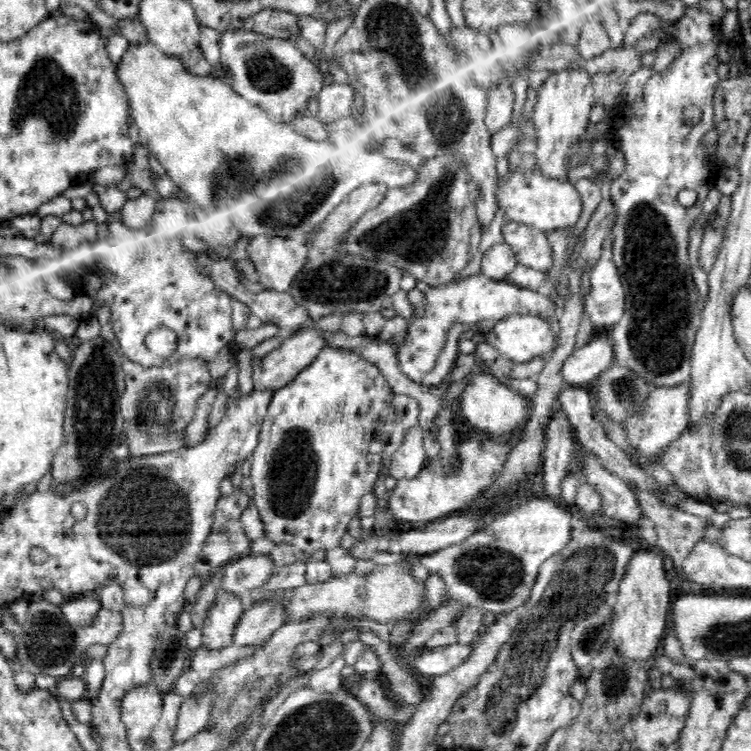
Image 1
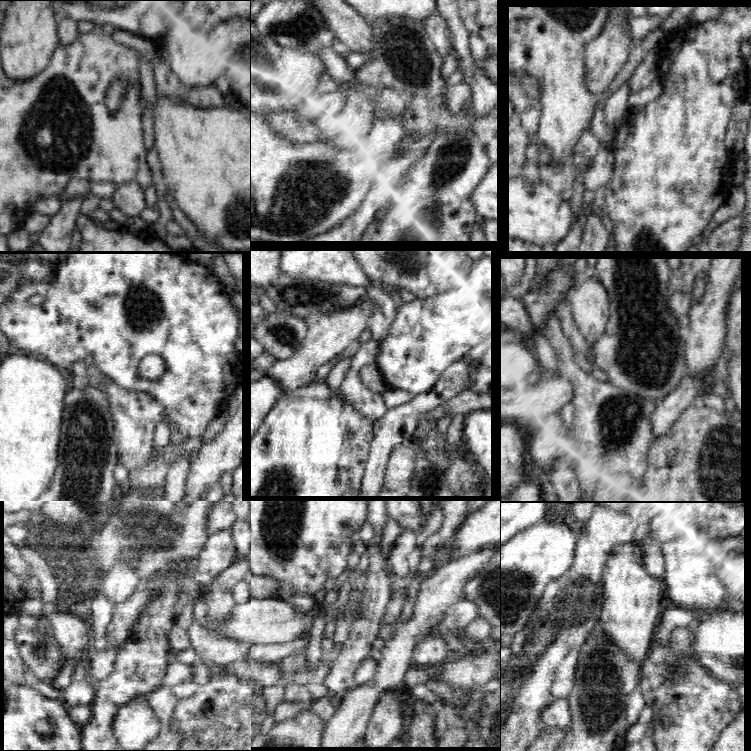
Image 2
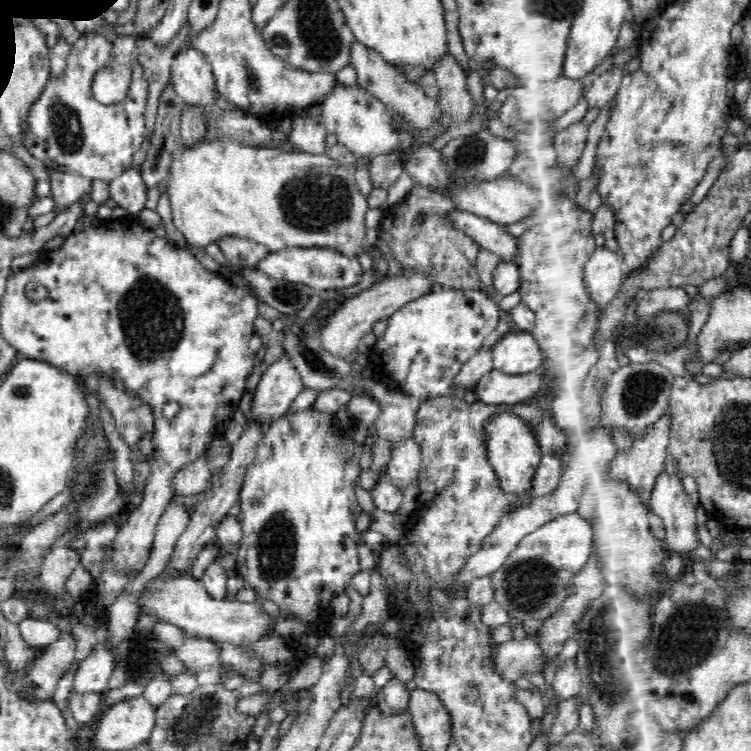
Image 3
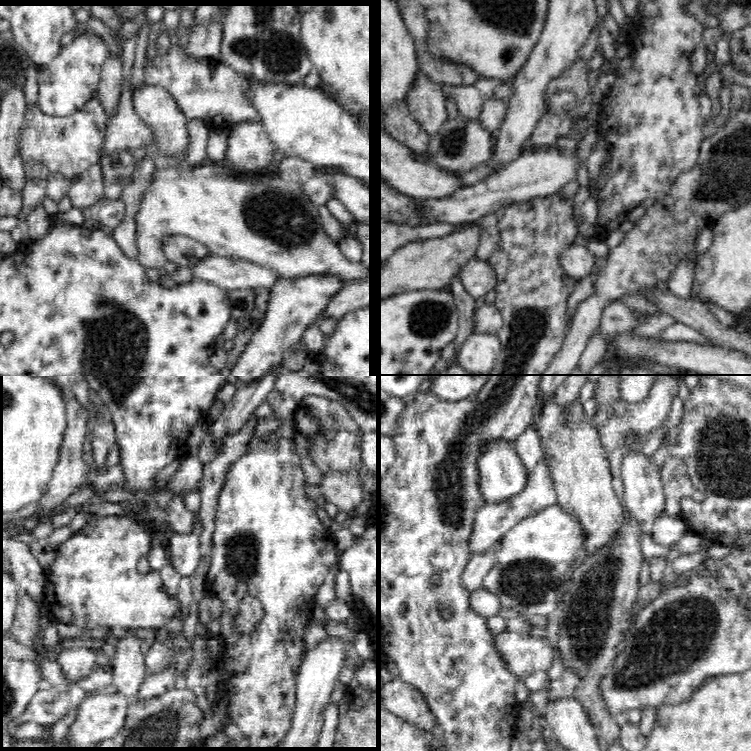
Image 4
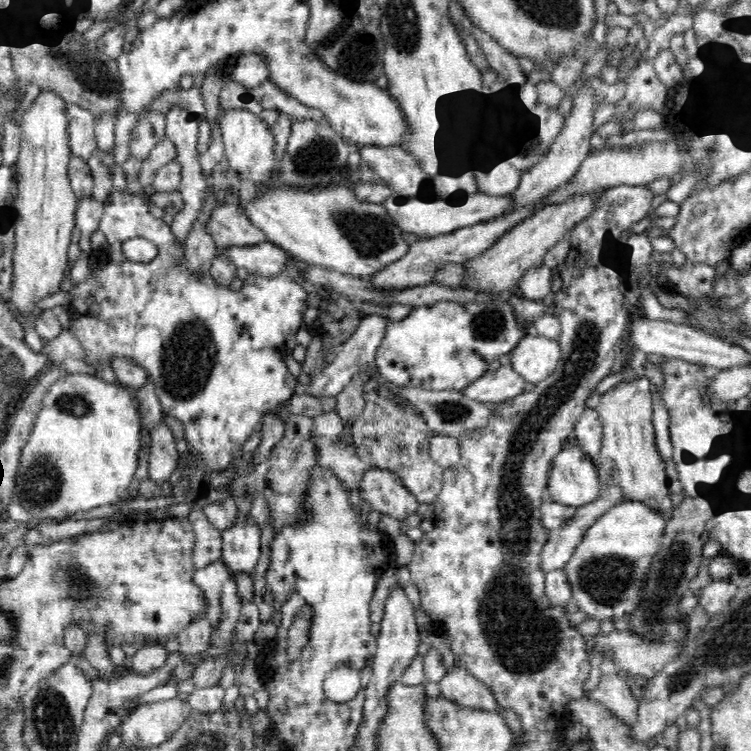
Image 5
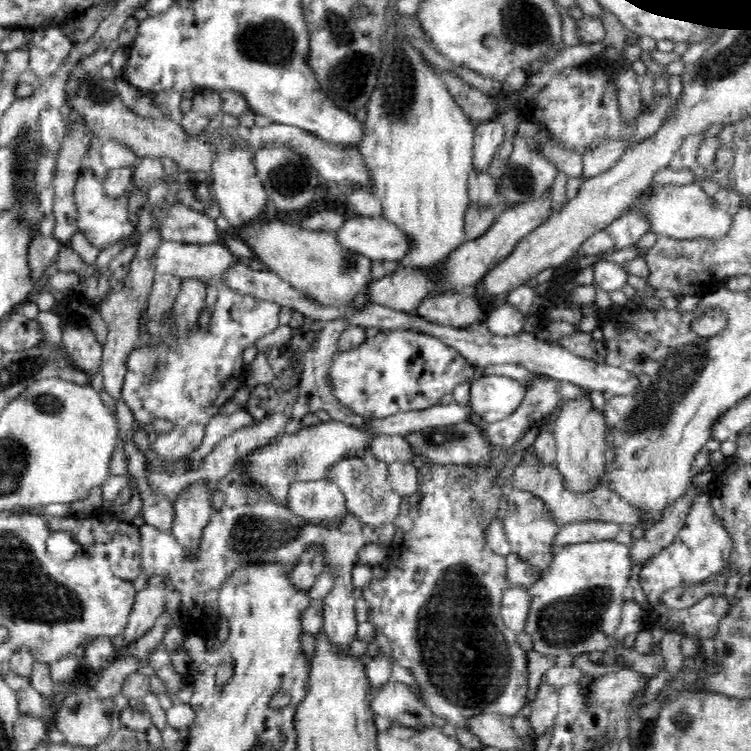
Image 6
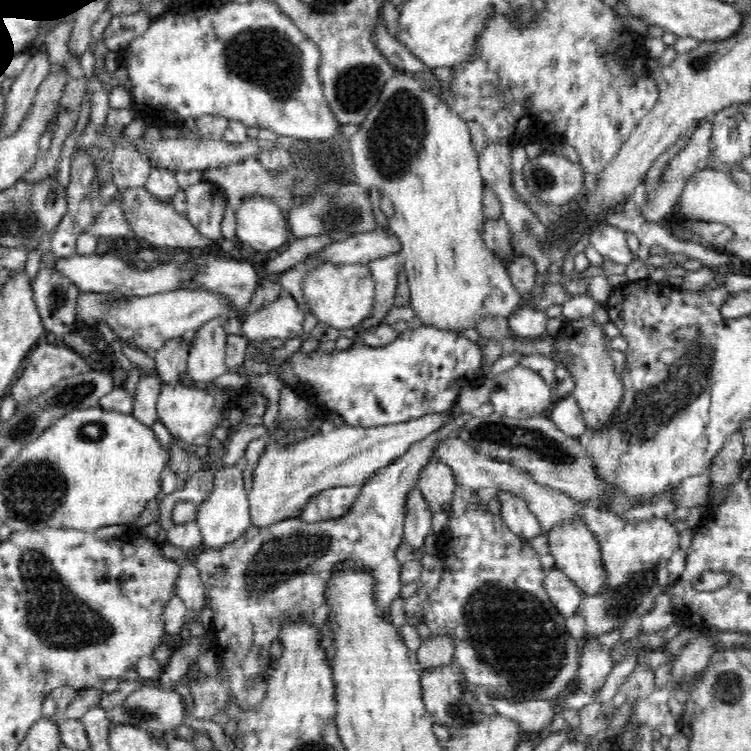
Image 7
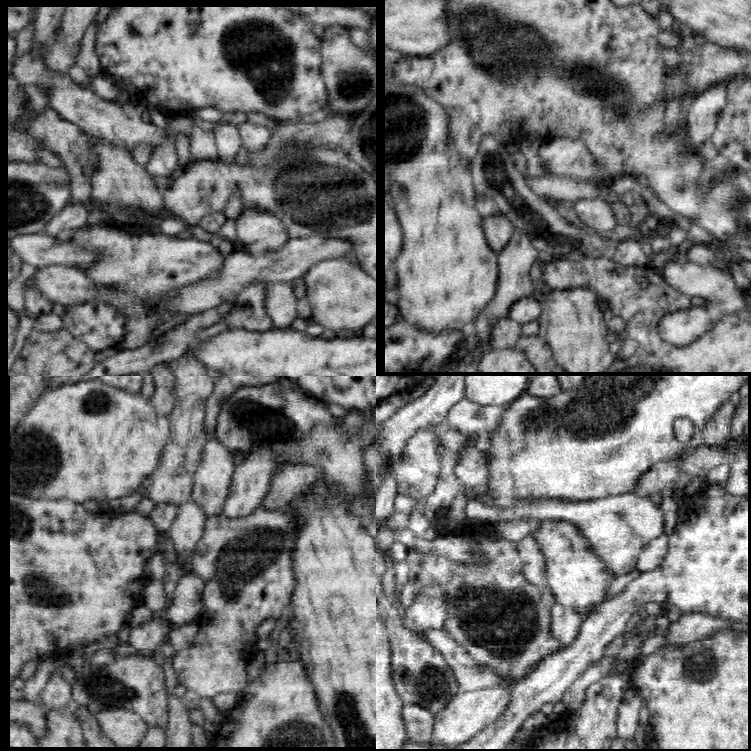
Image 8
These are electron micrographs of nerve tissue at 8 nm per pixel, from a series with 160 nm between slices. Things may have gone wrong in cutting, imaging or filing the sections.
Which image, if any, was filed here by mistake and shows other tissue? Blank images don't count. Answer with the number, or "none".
none

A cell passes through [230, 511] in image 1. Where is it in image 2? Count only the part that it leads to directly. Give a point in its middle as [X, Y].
[218, 553]

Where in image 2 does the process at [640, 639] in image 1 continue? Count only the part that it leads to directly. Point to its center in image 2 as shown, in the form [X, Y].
[630, 602]

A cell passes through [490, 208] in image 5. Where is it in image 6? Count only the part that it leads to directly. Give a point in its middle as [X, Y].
[377, 238]

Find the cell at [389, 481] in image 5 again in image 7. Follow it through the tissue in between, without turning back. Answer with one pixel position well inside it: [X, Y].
[333, 504]

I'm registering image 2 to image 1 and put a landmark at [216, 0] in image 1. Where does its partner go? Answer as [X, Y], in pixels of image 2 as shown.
[224, 5]

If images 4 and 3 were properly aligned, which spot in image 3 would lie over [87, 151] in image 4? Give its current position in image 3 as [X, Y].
[133, 144]

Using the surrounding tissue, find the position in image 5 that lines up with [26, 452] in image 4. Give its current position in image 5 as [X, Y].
[89, 453]

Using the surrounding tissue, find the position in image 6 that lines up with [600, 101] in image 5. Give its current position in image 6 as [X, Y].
[583, 138]

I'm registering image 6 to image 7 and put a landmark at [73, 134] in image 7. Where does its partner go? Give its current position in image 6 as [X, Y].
[68, 111]

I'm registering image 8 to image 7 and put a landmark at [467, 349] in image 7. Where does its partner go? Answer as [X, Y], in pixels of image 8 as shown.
[458, 327]

